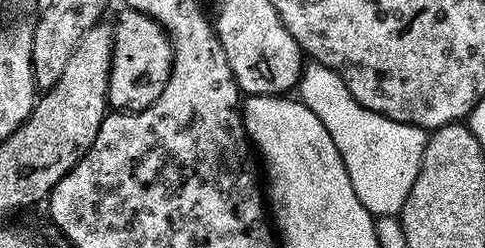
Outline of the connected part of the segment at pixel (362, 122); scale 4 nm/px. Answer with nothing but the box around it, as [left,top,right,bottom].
[297,62,428,217]

